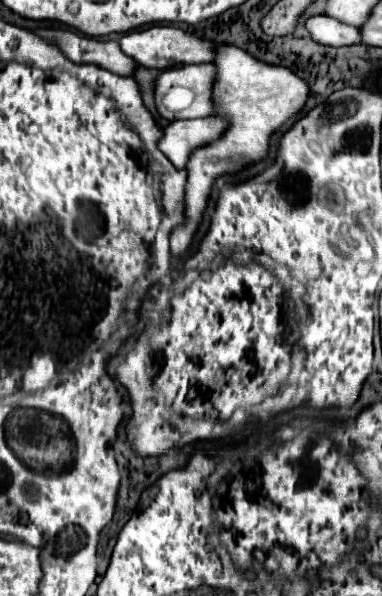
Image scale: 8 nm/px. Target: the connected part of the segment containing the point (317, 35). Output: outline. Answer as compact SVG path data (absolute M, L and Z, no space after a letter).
M312 16L306 22L306 28L310 30L310 36L326 46L354 46L362 44L360 28L344 24L330 16Z

